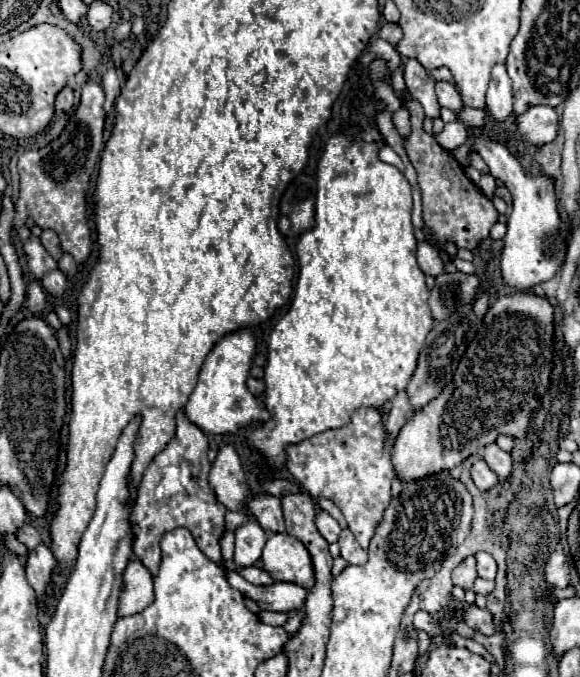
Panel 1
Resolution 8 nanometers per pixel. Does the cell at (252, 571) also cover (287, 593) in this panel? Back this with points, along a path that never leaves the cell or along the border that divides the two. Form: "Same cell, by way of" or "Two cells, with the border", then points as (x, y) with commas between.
Two cells, with the border (239, 569), (240, 575), (247, 582), (250, 582), (255, 586), (270, 586), (271, 584), (274, 584), (274, 582)

